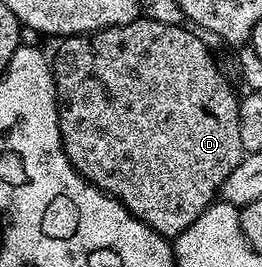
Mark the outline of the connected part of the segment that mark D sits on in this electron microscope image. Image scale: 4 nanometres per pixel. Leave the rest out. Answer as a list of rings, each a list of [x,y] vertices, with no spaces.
[[[137,17],[133,23],[121,27],[107,27],[101,31],[90,31],[87,35],[70,35],[56,51],[56,59],[51,60],[52,76],[56,86],[56,108],[58,109],[58,125],[66,157],[70,165],[88,183],[94,184],[99,191],[113,195],[138,221],[142,221],[150,229],[154,229],[165,239],[172,241],[181,235],[207,207],[211,207],[219,196],[220,186],[234,173],[234,169],[244,160],[242,137],[238,134],[238,109],[240,99],[232,92],[214,56],[208,52],[208,47],[199,39],[201,36],[195,30],[184,25],[162,25],[162,21],[150,21]]]

